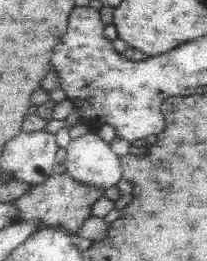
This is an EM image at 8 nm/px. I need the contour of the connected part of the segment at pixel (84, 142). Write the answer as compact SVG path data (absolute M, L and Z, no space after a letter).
M89 130L67 146L67 172L83 184L101 188L117 186L121 176L121 158L97 132Z

